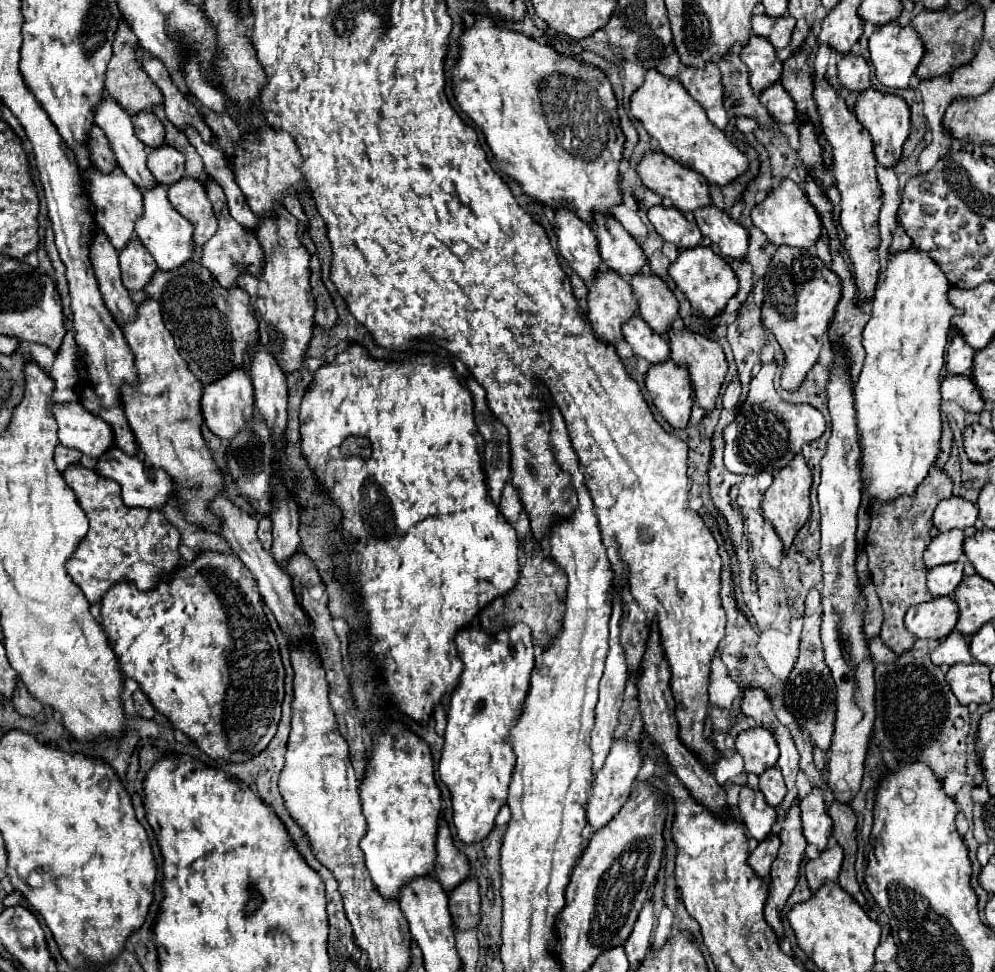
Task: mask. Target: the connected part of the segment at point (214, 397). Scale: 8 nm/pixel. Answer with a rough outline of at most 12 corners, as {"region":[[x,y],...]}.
{"region":[[237,368],[203,390],[209,430],[231,440],[253,418],[253,384]]}

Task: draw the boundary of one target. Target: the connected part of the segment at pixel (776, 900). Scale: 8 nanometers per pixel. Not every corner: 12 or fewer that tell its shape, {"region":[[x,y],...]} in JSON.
{"region":[[799,804],[781,820],[765,920],[783,936],[781,910],[805,858]]}

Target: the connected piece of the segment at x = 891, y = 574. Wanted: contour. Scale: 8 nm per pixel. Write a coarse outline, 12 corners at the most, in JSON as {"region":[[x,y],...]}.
{"region":[[937,466],[913,496],[875,500],[865,550],[881,640],[913,646],[909,606],[929,602],[923,552],[953,480]]}

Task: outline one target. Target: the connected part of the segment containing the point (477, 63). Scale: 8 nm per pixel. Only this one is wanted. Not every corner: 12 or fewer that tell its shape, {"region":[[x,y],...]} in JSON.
{"region":[[475,16],[461,110],[525,194],[647,258],[609,214],[623,132],[607,76]]}

